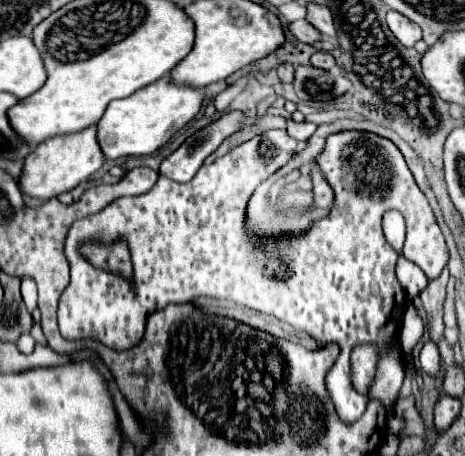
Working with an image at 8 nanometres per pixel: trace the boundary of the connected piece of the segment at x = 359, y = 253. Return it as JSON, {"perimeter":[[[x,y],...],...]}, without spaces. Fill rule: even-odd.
{"perimeter":[[[285,129],[265,131],[247,143],[231,149],[225,157],[217,159],[211,165],[203,165],[199,173],[189,183],[175,183],[167,177],[159,177],[157,185],[139,197],[119,197],[109,203],[103,211],[79,219],[71,225],[65,253],[71,263],[71,283],[61,295],[59,301],[59,331],[65,339],[95,339],[103,345],[125,351],[139,343],[145,329],[145,317],[151,311],[165,309],[169,303],[189,303],[197,297],[213,297],[213,299],[231,299],[249,309],[257,309],[261,313],[273,315],[281,321],[299,327],[318,340],[323,346],[336,342],[341,345],[341,353],[335,365],[329,369],[325,377],[327,393],[335,405],[335,411],[343,423],[353,423],[363,415],[367,397],[357,393],[351,381],[350,355],[357,343],[367,341],[365,333],[371,333],[371,341],[381,341],[381,347],[387,347],[389,341],[397,335],[405,293],[395,277],[395,263],[399,253],[385,241],[381,219],[389,209],[397,209],[406,224],[406,239],[401,255],[415,265],[419,265],[429,279],[439,277],[439,273],[449,263],[449,249],[443,239],[443,233],[435,221],[433,209],[427,197],[417,187],[413,173],[407,167],[403,153],[397,145],[381,135],[371,131],[339,131],[331,133],[325,141],[325,151],[319,155],[319,169],[325,175],[327,183],[335,193],[333,207],[327,217],[315,221],[305,233],[294,237],[269,239],[262,246],[257,239],[249,234],[247,227],[247,203],[253,195],[253,189],[269,177],[275,169],[279,169],[293,153],[299,153],[307,147],[305,141],[297,141],[289,137]],[[115,239],[125,239],[131,263],[133,263],[133,283],[119,279],[113,273],[105,273],[95,269],[85,255],[81,253],[81,245],[87,241],[105,245],[115,243]]]}

